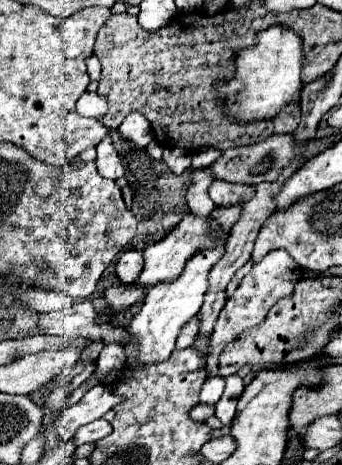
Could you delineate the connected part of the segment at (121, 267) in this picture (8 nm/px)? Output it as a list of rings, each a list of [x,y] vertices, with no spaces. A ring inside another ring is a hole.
[[[125,251],[115,265],[115,273],[123,285],[133,283],[139,277],[141,269],[143,269],[143,253],[141,251]]]

